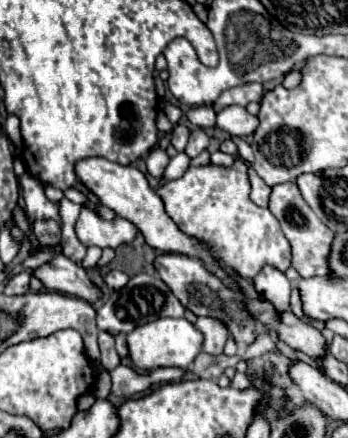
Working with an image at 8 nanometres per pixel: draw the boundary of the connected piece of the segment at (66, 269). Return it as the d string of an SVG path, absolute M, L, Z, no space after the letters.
M62 254L34 270L34 276L42 280L46 290L78 296L88 302L98 302L102 298L102 290L88 278L86 270Z

